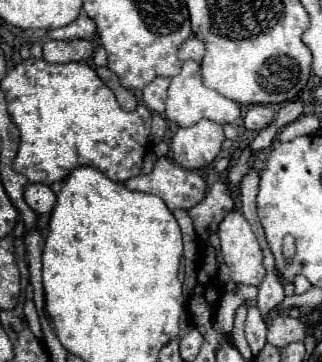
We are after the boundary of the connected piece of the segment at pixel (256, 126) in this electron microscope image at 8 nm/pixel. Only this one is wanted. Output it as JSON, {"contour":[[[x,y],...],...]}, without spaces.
{"contour":[[[253,105],[245,115],[245,127],[253,131],[265,129],[275,119],[275,111],[269,105]]]}

